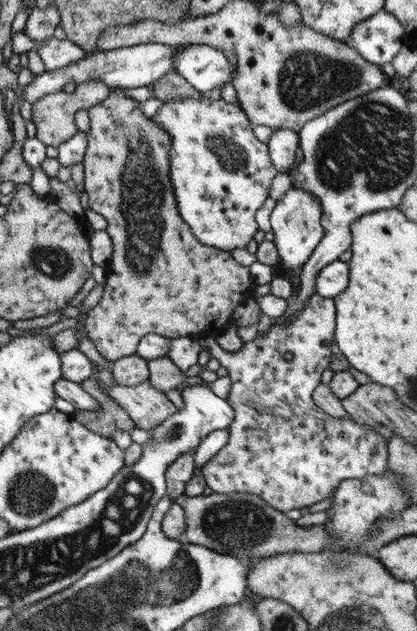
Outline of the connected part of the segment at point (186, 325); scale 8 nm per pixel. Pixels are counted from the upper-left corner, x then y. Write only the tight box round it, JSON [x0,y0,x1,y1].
[82,91,254,362]

